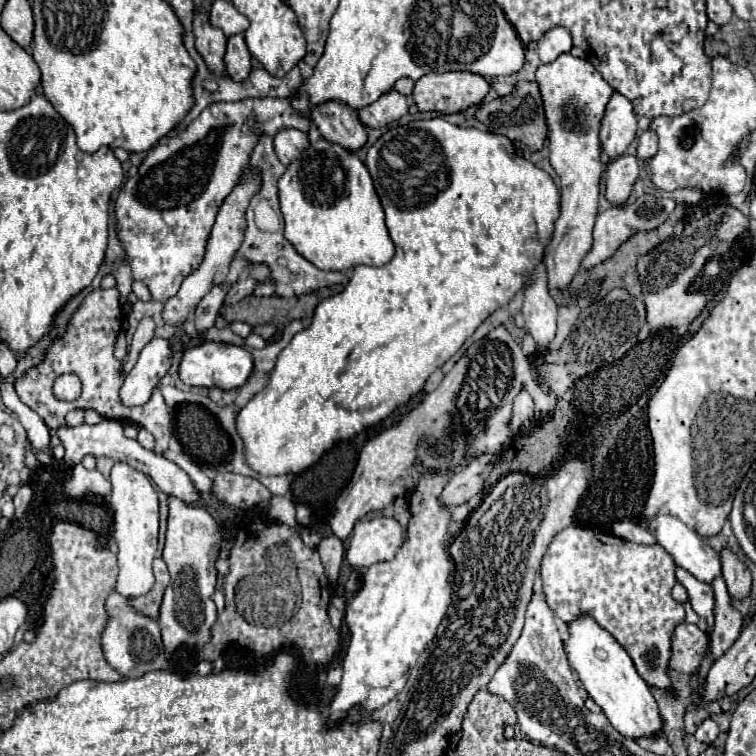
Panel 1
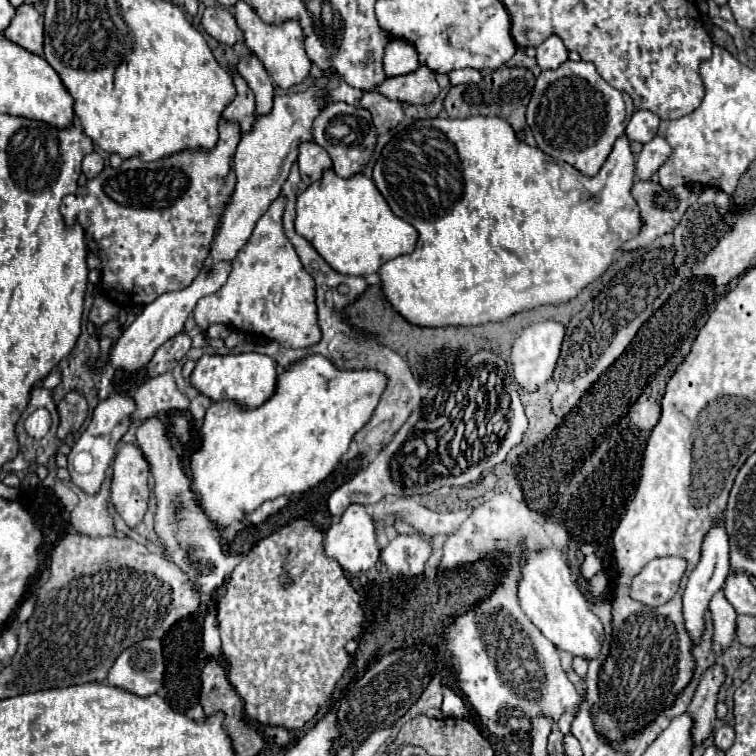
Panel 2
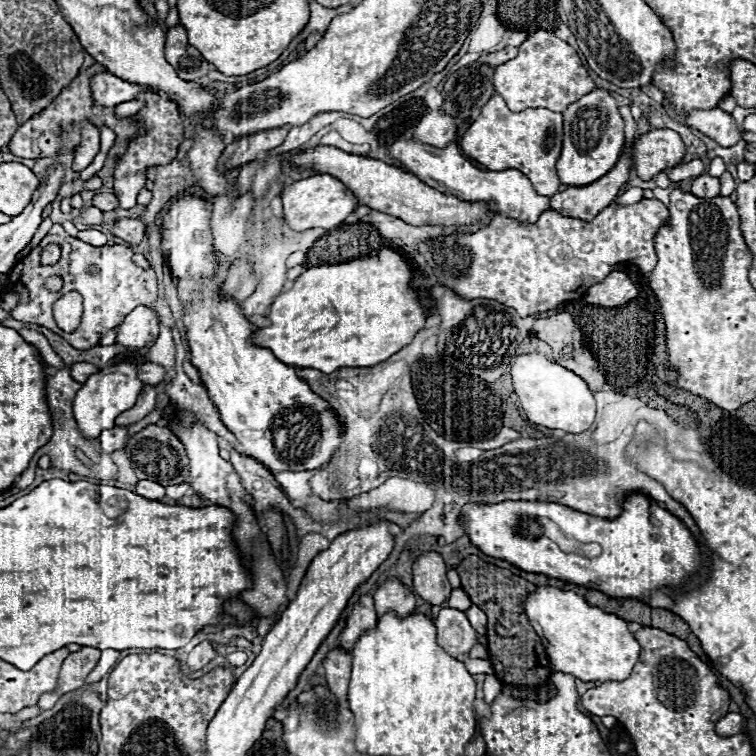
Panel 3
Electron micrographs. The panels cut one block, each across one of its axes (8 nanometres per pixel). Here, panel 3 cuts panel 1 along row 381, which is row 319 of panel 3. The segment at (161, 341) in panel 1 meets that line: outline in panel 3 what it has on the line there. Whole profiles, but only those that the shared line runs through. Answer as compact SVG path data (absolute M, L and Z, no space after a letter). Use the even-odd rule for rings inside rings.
M138 306L134 308L122 322L116 344L128 348L144 348L154 342L160 332L160 318L152 308Z

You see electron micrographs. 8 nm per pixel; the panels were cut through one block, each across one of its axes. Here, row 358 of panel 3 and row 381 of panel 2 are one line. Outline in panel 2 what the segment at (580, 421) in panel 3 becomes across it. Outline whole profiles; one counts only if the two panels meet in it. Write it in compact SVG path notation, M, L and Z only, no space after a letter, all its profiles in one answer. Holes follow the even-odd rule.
M554 320L532 324L514 340L512 352L510 352L512 376L514 376L514 382L524 392L534 392L534 390L542 388L552 378L554 368L556 368L556 360L560 356L562 340L564 340L564 326L554 322Z

